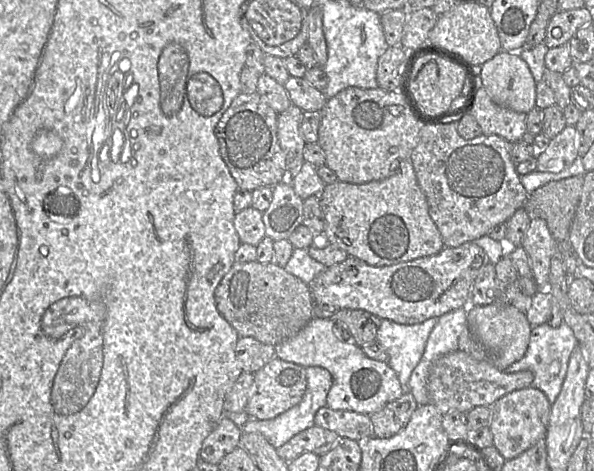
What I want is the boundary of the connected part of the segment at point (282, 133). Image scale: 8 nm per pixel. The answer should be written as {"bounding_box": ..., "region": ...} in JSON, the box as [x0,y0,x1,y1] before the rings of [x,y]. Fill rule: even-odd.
{"bounding_box":[277,105,306,173],"region":[[[291,105],[287,110],[278,114],[277,136],[286,156],[289,173],[297,172],[305,162],[303,150],[306,141],[300,134],[302,114],[303,111],[295,105]]]}

